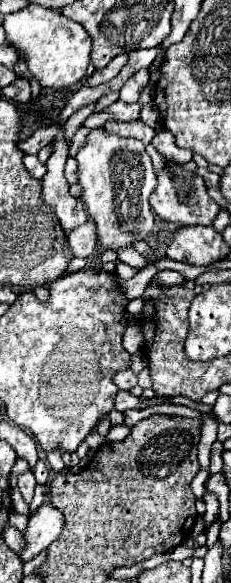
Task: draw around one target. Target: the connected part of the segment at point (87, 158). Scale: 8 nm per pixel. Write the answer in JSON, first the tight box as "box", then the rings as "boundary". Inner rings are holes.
{"box":[76,127,156,251],"boundary":[[[98,127],[86,137],[76,161],[80,185],[84,189],[80,199],[84,201],[86,213],[98,225],[98,243],[102,249],[116,251],[120,247],[132,247],[134,241],[146,239],[154,227],[154,215],[148,197],[156,187],[156,173],[144,143],[108,133],[104,127]]]}

